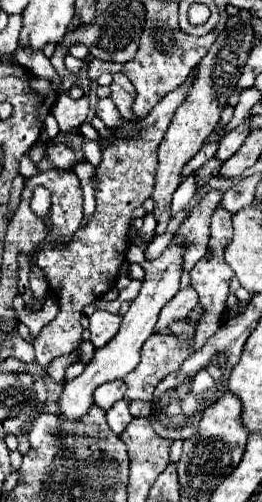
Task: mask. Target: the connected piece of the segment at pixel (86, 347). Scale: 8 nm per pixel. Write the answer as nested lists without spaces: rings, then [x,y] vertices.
[[[88,339],[88,341],[82,341],[80,347],[76,349],[76,353],[78,353],[78,357],[80,357],[82,363],[90,363],[90,359],[94,357],[94,351],[96,351],[96,349],[94,349],[94,345],[90,343],[90,339]]]

